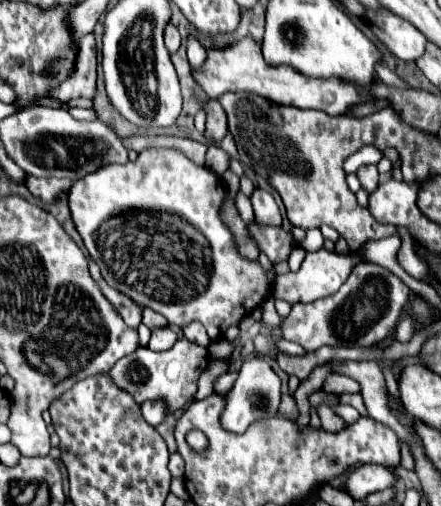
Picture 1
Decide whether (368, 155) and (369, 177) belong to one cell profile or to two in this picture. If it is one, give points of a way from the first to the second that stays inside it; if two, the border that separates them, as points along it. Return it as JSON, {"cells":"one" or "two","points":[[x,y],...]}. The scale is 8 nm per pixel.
{"cells":"two","points":[[356,173],[362,166],[377,165]]}

